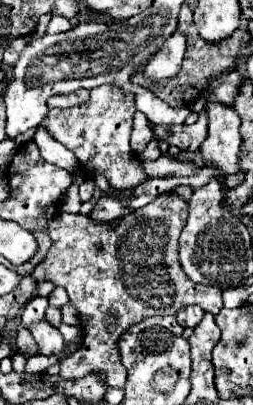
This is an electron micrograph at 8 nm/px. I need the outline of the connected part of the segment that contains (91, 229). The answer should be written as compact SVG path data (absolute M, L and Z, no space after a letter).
M164 192L156 196L156 200L150 202L148 206L118 218L116 226L112 226L112 222L100 224L94 222L90 216L66 214L66 212L58 212L56 218L48 224L52 246L44 256L44 260L34 268L32 276L38 282L50 280L54 286L66 288L70 302L78 310L80 330L82 330L82 346L72 356L60 362L60 378L80 380L88 374L104 374L104 382L108 388L124 388L126 368L120 364L116 342L130 324L136 324L148 316L166 316L166 314L176 316L180 308L190 304L196 304L212 314L218 314L222 310L222 296L220 296L222 290L218 286L194 284L184 274L178 262L178 236L180 230L184 228L186 216L188 216L188 202L176 196L174 192Z

